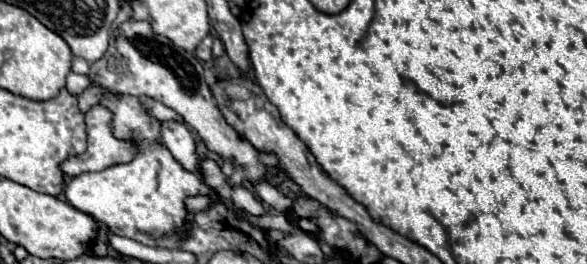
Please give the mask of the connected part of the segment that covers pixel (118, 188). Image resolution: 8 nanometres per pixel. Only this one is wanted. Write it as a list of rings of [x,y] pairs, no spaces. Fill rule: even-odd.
[[[106,90],[100,104],[112,112],[112,128],[120,130],[122,140],[134,140],[136,154],[132,162],[108,166],[100,172],[84,172],[66,182],[64,194],[72,206],[106,224],[114,234],[134,238],[146,246],[178,246],[174,236],[152,238],[140,232],[140,222],[154,220],[154,232],[172,234],[186,220],[184,200],[194,194],[210,194],[210,188],[192,172],[186,172],[160,142],[160,120],[152,118],[140,98],[130,94],[114,94]]]

